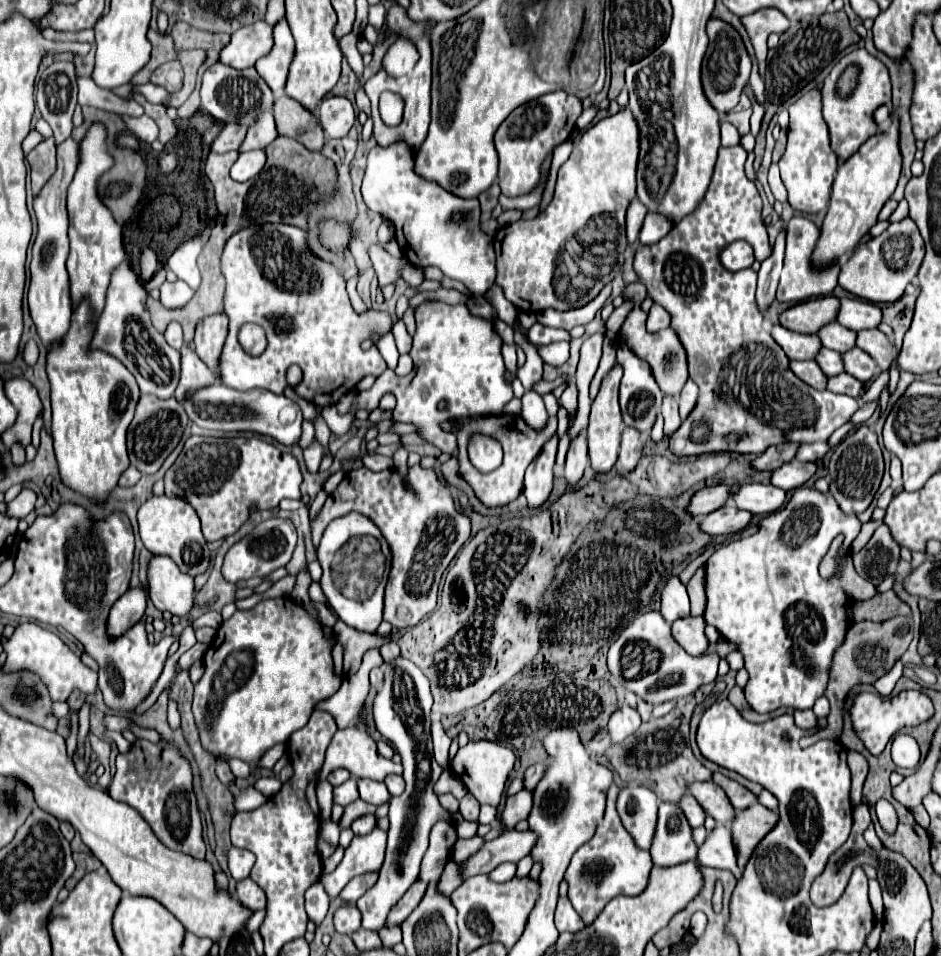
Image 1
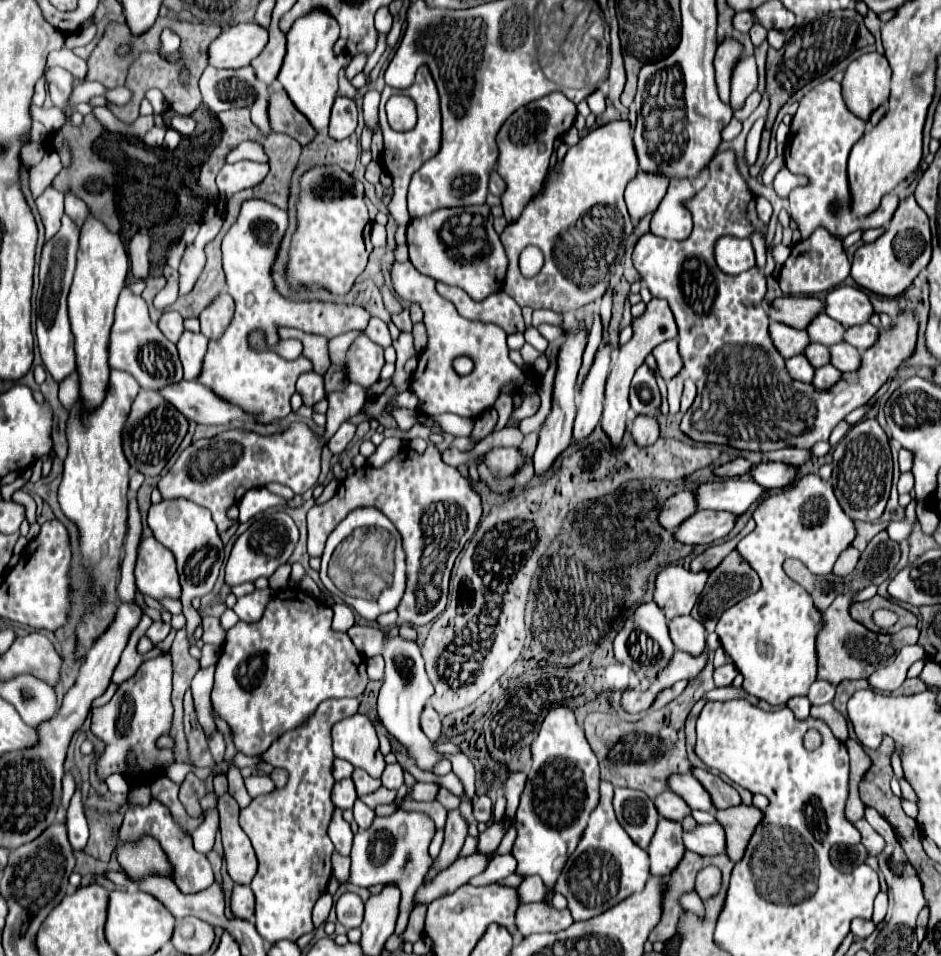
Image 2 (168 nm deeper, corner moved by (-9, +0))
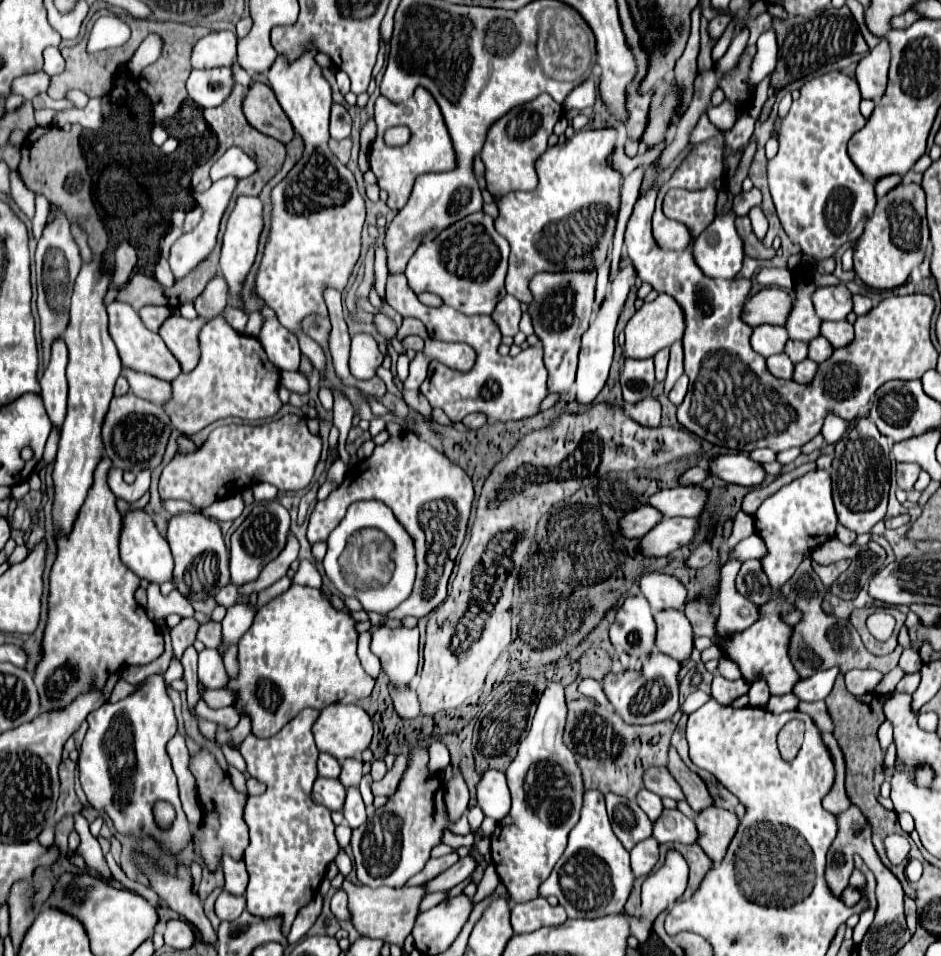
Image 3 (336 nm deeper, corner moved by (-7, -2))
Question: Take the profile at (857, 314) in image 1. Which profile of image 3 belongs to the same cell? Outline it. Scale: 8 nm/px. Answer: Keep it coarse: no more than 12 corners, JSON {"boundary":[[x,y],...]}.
{"boundary":[[844,284],[816,288],[822,320],[846,320],[852,292]]}

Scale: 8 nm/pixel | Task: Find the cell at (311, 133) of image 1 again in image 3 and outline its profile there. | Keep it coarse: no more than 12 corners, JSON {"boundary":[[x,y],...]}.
{"boundary":[[254,82],[244,98],[246,120],[284,144],[296,132],[272,88]]}

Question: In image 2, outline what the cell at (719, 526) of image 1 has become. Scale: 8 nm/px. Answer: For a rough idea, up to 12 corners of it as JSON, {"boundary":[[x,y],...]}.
{"boundary":[[694,512],[676,530],[680,544],[712,544],[734,526],[730,512]]}

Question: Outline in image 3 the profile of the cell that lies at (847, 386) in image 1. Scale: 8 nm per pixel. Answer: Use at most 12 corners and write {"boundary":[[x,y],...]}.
{"boundary":[[804,360],[794,368],[794,380],[812,382],[818,364]]}

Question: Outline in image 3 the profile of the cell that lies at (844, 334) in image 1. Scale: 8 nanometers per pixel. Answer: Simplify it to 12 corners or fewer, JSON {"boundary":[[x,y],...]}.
{"boundary":[[814,282],[796,288],[786,330],[792,340],[820,336],[822,320],[810,300]]}

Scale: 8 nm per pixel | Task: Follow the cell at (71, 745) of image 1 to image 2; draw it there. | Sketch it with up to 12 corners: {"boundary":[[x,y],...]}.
{"boundary":[[65,772],[62,780],[62,805],[68,808],[75,792],[74,777]]}

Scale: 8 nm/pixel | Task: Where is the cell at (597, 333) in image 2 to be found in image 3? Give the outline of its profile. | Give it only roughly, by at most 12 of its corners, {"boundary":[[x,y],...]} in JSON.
{"boundary":[[610,256],[597,269],[595,305],[606,298],[610,285]]}

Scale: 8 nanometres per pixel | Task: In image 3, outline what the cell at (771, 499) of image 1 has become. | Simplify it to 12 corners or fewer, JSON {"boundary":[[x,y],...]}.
{"boundary":[[702,486],[656,492],[648,504],[666,518],[698,518],[710,492]]}

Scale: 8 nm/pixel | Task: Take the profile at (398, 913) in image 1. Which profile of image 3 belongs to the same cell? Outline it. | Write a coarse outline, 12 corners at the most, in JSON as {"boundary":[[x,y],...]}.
{"boundary":[[456,770],[446,784],[446,808],[452,820],[468,810],[468,788]]}

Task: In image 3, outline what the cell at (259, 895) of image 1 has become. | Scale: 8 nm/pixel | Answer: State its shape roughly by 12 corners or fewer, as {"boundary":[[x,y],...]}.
{"boundary":[[222,892],[216,900],[220,920],[236,920],[246,898]]}

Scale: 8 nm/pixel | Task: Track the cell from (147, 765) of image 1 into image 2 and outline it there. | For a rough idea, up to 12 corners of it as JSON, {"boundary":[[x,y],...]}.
{"boundary":[[152,800],[130,806],[122,840],[152,836],[184,894],[214,884],[208,858],[170,810]]}

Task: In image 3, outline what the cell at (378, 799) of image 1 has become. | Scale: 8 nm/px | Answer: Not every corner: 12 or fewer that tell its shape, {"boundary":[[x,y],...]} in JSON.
{"boundary":[[344,760],[338,776],[344,788],[360,786],[362,760]]}

